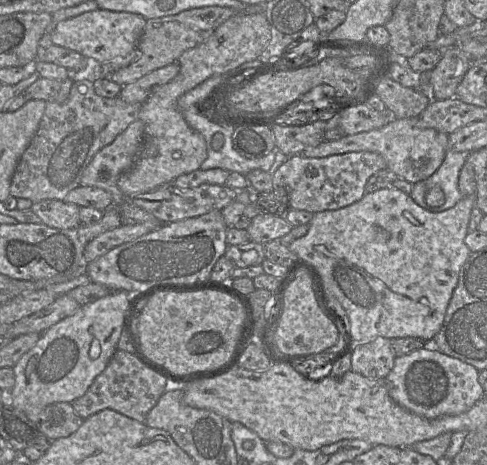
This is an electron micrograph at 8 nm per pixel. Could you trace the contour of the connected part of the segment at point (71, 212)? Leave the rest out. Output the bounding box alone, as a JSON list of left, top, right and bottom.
[31,199,81,229]

